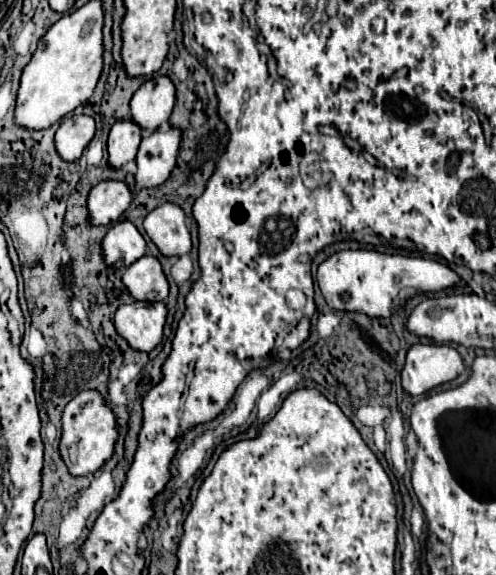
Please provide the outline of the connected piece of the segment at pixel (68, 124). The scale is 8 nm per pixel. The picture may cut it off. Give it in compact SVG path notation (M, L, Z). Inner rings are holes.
M89 115L67 117L55 133L55 149L63 161L77 161L95 135L95 119Z

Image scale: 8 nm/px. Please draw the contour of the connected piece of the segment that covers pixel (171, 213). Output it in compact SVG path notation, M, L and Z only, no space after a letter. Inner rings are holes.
M175 203L153 209L143 219L143 229L165 257L179 257L191 251L191 235L185 225L185 213Z

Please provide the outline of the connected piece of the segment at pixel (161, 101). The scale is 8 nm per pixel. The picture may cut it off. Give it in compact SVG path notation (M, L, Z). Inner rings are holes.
M153 77L145 81L133 95L131 121L141 127L141 131L155 131L169 121L175 105L175 87L171 79Z

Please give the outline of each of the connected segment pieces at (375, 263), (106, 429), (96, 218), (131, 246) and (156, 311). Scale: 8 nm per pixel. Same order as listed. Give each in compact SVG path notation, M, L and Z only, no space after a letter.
M365 249L339 251L317 267L317 283L331 309L359 311L369 317L389 317L393 313L393 301L403 289L413 289L415 293L435 293L455 285L457 281L457 273L439 261Z
M97 391L77 393L63 409L61 415L61 435L59 435L59 453L73 477L93 475L111 455L117 441L115 415L105 405L105 399Z
M101 181L89 191L89 225L109 225L129 207L131 193L121 181Z
M131 221L115 223L101 241L105 265L123 271L145 255L145 239Z
M131 303L121 305L115 311L115 331L135 349L151 351L163 339L163 325L167 319L167 307L163 303Z

